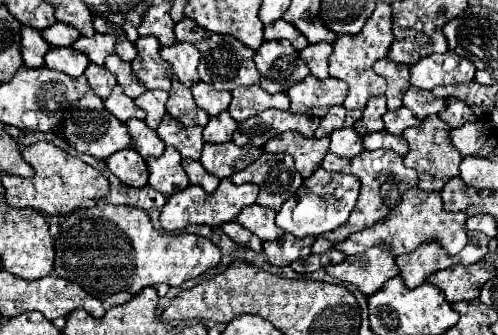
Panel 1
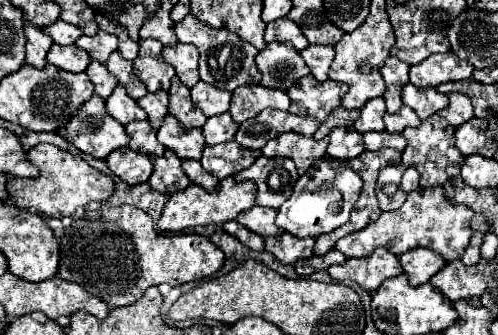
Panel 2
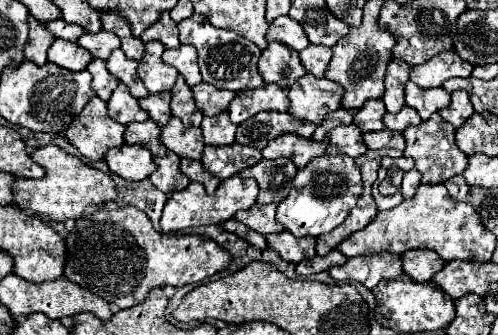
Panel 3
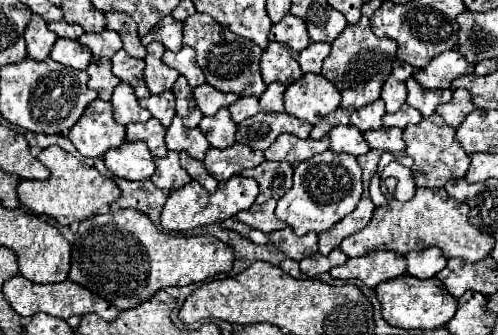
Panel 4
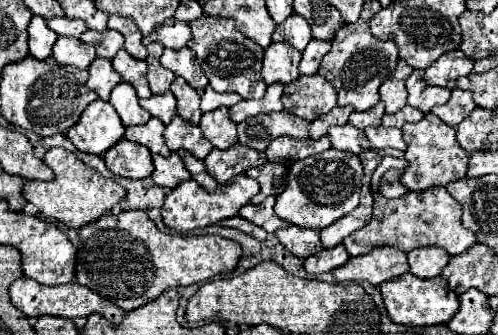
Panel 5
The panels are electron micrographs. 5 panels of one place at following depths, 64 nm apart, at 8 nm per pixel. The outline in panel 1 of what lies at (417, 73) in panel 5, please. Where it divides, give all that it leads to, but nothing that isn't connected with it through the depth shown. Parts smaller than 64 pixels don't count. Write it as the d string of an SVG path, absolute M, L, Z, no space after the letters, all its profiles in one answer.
M410 86L404 94L404 106L414 112L418 120L424 120L432 114L440 114L446 108L446 100L432 96L428 90L420 90L416 86Z

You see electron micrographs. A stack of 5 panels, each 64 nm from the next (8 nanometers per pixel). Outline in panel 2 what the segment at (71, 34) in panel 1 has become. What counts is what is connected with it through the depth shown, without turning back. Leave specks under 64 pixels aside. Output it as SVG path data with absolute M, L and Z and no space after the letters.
M56 20L48 28L44 28L44 34L48 34L54 40L54 44L64 44L64 46L74 44L82 36L82 32L74 24L68 24L64 20Z

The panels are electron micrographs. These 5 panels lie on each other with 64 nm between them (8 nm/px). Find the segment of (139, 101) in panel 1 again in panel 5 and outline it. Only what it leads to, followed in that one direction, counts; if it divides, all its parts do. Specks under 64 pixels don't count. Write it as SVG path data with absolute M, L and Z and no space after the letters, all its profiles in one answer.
M164 92L164 94L156 94L148 100L140 100L140 104L156 118L160 118L164 124L170 124L170 120L176 114L176 98L172 96L172 92Z

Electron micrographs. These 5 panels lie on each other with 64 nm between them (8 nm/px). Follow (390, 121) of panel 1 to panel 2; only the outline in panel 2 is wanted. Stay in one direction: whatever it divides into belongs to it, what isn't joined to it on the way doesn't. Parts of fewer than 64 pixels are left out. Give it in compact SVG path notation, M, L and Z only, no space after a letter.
M402 106L396 114L386 114L384 124L388 132L402 132L408 126L418 126L422 120L412 112L412 108Z

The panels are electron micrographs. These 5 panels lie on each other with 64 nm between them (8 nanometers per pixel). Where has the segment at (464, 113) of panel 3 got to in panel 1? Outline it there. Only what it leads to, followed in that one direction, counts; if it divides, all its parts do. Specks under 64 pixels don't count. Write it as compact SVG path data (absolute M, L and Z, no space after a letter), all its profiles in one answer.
M448 98L446 100L446 110L440 112L440 118L450 126L450 128L460 128L466 122L476 122L476 114L468 108L468 104L464 104L462 100L454 100Z

